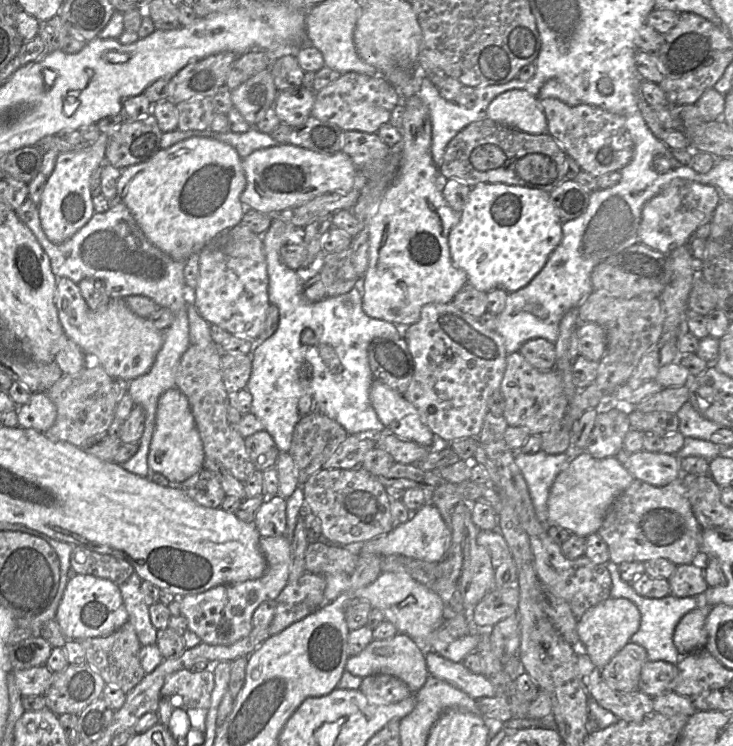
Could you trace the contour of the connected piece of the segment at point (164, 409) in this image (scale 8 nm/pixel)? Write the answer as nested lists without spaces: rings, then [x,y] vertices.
[[[178,388],[168,389],[157,404],[155,429],[148,453],[149,468],[179,485],[203,468],[204,460],[202,441],[188,399]]]

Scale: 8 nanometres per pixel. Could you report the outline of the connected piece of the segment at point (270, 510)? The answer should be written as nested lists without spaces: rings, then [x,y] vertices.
[[[279,494],[268,496],[253,521],[261,537],[286,535],[286,499]]]

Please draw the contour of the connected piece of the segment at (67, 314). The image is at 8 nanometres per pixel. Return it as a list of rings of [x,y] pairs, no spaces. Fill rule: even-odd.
[[[59,278],[54,301],[64,333],[110,376],[127,383],[152,367],[163,345],[163,331],[156,329],[147,318],[133,313],[124,299],[111,299],[103,310],[93,311],[75,282]]]

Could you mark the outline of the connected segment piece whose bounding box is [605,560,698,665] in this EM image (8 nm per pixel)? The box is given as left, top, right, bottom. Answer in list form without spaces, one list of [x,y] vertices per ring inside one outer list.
[[[610,560],[605,564],[612,580],[610,597],[629,599],[637,606],[641,614],[640,627],[631,637],[630,642],[644,647],[649,661],[665,661],[676,665],[683,655],[677,651],[673,643],[673,633],[680,619],[698,606],[698,598],[676,597],[672,594],[664,598],[643,597],[633,589],[630,583],[621,579],[617,564]]]

